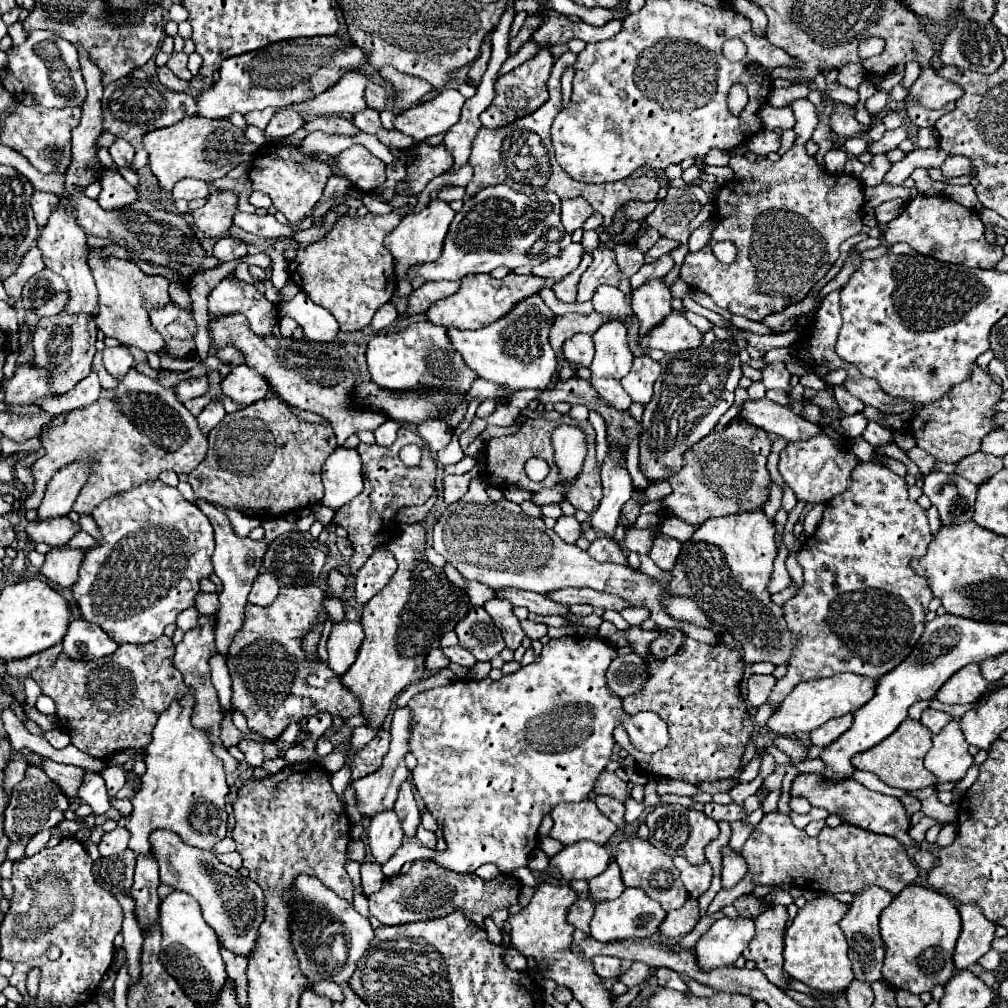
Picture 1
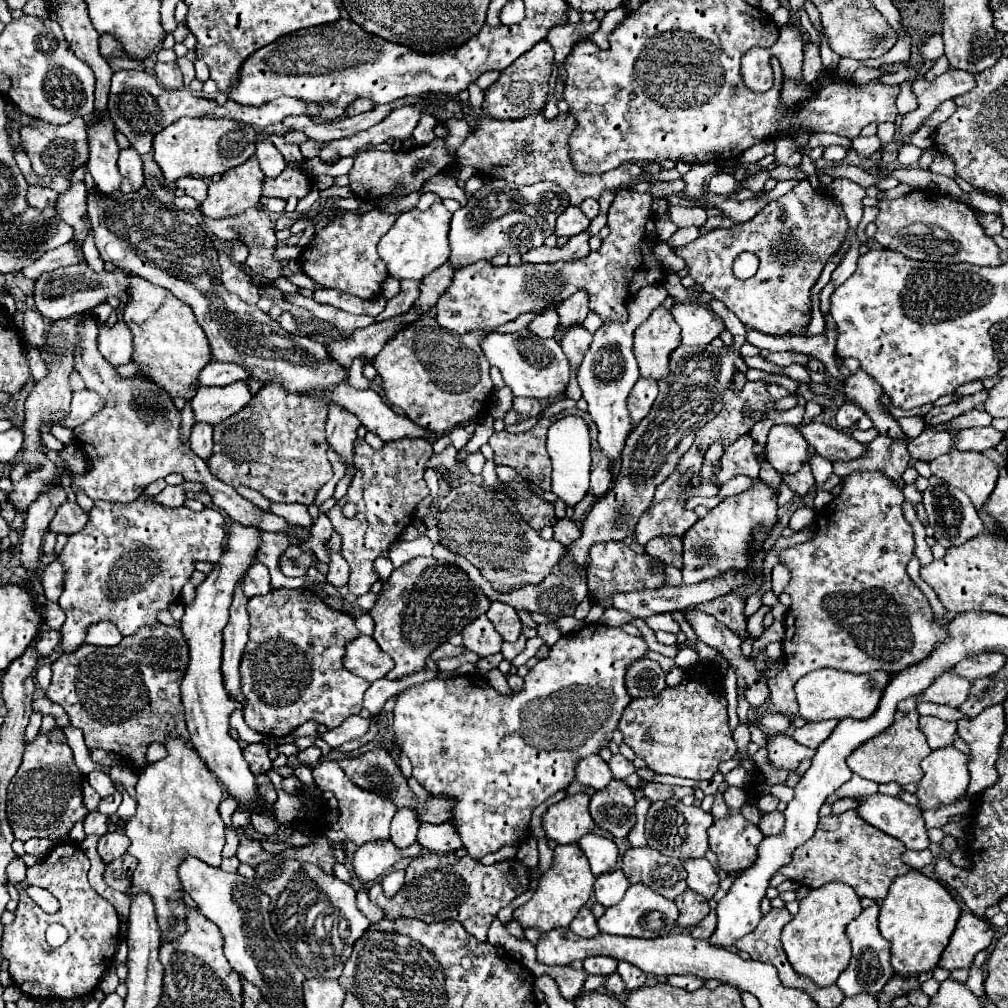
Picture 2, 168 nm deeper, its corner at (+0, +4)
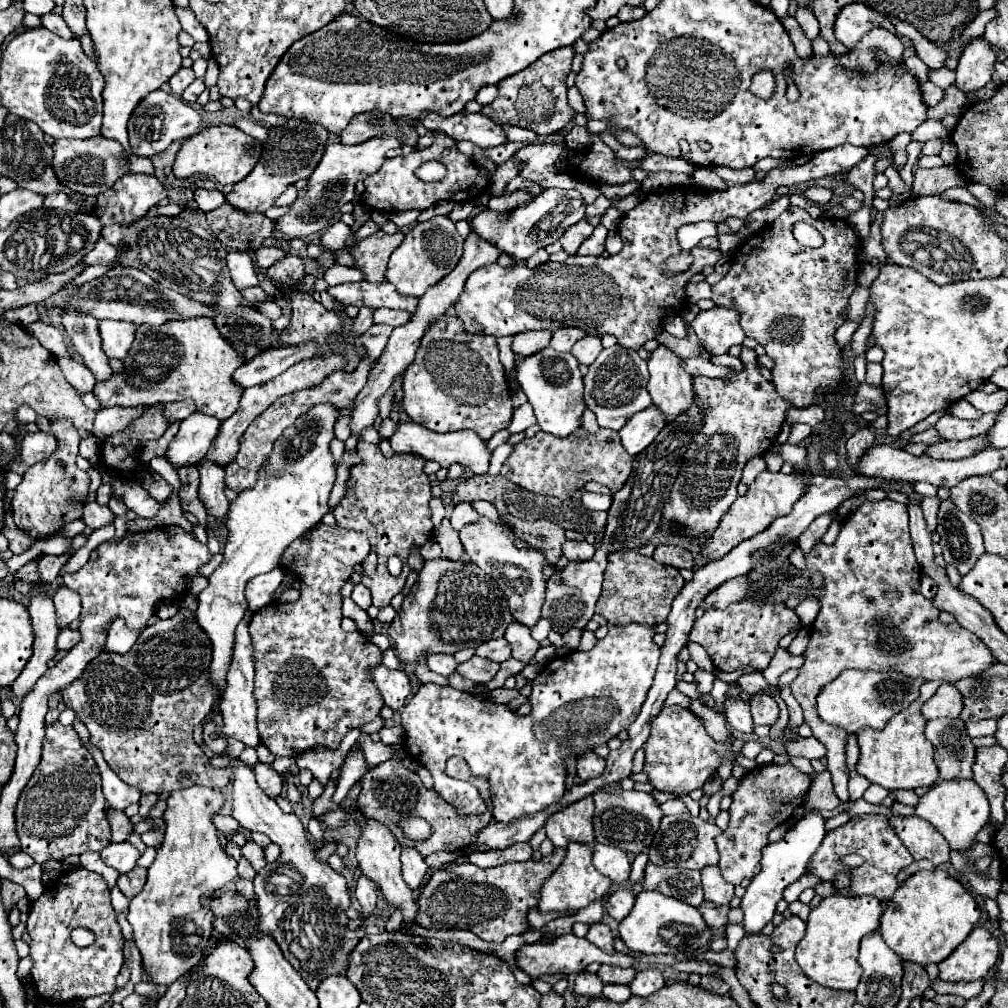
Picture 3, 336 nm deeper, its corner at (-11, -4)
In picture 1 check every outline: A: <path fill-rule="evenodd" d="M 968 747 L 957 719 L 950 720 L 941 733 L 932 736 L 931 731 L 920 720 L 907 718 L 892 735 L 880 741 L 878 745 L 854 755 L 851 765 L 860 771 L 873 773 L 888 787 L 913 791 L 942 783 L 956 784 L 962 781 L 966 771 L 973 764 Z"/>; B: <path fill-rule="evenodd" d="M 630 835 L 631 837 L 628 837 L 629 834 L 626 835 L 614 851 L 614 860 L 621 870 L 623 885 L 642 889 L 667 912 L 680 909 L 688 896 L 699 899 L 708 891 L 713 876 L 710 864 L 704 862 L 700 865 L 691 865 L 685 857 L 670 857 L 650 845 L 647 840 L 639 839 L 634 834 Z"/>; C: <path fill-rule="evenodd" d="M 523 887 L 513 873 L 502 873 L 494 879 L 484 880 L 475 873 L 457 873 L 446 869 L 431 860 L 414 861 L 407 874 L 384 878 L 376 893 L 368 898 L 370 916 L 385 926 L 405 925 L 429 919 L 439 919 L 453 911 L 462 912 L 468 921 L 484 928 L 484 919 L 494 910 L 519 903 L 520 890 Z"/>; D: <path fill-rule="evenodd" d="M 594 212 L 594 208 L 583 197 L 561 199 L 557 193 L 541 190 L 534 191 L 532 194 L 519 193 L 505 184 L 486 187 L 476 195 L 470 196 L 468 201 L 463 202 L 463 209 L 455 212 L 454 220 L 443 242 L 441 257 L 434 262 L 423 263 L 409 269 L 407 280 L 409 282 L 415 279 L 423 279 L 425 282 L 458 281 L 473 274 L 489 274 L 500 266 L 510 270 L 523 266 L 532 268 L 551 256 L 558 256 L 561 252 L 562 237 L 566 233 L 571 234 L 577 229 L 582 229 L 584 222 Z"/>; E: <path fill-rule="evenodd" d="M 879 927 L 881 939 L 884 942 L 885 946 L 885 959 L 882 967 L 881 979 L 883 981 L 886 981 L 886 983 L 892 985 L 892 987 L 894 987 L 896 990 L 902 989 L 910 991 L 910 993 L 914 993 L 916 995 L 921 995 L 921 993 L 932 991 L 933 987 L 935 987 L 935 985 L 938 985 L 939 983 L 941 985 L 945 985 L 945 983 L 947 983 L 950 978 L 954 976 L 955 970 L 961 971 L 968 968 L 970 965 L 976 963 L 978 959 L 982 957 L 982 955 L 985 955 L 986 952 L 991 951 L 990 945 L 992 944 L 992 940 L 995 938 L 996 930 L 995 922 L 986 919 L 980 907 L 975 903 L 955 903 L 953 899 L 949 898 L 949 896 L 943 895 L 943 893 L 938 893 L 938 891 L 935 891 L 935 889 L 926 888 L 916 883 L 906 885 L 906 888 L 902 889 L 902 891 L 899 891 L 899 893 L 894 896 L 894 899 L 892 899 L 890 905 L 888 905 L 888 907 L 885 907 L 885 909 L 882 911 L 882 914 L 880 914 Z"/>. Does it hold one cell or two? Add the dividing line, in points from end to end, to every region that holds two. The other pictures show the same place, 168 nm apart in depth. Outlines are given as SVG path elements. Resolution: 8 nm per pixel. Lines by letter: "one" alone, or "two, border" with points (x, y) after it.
A: two, border (933, 736), (931, 745), (923, 756), (923, 766), (935, 779), (935, 785)
B: two, border (673, 858), (672, 862), (678, 870), (679, 878), (689, 895)
C: one
D: two, border (562, 199), (560, 201), (560, 222), (566, 232)
E: two, border (958, 904), (960, 931), (952, 953), (955, 969)

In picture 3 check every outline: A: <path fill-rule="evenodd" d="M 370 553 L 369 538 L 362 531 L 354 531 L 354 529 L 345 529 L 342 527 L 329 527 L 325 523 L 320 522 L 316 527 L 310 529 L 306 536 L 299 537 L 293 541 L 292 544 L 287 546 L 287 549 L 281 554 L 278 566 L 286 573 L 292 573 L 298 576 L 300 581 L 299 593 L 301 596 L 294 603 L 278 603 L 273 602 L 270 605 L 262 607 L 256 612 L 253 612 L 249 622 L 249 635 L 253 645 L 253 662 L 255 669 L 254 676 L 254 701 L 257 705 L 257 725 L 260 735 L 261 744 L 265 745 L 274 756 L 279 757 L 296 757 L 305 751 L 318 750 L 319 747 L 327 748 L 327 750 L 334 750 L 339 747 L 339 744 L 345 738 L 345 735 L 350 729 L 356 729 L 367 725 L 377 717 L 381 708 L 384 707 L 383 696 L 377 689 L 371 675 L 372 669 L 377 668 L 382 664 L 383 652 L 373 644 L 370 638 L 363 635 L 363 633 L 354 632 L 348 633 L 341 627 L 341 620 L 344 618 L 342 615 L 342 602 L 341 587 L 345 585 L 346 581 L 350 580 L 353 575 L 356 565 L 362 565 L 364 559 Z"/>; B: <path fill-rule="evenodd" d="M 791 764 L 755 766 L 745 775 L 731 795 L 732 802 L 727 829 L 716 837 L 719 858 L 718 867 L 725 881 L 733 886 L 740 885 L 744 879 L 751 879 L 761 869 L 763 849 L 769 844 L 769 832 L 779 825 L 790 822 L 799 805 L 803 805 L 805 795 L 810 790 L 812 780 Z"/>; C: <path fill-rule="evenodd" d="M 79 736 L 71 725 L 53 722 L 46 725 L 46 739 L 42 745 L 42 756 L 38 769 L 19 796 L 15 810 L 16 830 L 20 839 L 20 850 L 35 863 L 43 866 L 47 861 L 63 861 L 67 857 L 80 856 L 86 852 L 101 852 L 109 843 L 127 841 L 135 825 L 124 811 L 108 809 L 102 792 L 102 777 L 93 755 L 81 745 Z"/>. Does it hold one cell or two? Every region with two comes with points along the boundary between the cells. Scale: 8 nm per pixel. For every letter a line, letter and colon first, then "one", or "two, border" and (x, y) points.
A: one
B: one
C: two, border (107, 808), (105, 816), (111, 832), (109, 837), (111, 842)

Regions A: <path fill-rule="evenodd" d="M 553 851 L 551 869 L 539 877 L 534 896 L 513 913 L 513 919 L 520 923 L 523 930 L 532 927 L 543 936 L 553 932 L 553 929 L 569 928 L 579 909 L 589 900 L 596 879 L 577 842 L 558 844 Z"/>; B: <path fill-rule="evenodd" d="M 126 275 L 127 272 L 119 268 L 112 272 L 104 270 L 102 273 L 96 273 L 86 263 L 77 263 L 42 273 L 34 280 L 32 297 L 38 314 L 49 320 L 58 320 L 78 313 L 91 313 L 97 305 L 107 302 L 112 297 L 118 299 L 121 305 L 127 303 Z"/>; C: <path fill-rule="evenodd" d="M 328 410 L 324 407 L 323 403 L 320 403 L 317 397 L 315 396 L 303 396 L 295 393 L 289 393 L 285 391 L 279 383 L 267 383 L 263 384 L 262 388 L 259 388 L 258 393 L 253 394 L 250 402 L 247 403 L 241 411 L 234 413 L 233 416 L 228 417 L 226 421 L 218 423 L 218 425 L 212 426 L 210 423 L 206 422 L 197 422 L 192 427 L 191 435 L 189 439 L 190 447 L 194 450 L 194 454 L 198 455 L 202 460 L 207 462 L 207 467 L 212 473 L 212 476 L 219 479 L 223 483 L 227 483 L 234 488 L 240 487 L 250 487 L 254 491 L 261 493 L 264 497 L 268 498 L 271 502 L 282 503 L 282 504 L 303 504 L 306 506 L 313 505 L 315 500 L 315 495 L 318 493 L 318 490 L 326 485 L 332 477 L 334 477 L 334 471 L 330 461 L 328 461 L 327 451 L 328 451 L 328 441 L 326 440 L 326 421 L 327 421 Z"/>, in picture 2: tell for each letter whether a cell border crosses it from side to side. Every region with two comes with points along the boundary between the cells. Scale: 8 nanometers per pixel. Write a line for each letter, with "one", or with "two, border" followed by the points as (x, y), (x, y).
A: one
B: one
C: two, border (213, 426), (212, 449), (206, 459), (207, 461)

